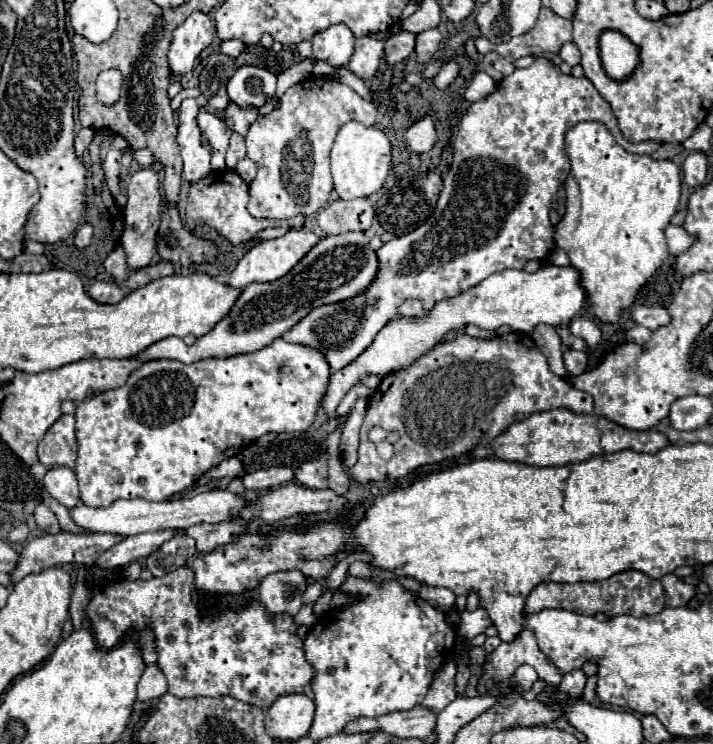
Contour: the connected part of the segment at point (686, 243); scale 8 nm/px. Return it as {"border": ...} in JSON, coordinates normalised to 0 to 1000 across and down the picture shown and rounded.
{"border":[[[940,301],[934,306],[934,320],[937,320],[937,333],[940,333],[942,344],[951,344],[971,331],[971,317],[957,304]]]}

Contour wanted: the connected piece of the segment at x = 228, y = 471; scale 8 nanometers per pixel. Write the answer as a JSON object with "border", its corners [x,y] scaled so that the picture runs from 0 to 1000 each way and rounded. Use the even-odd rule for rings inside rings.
{"border":[[[331,613],[328,616],[317,616],[317,618],[309,621],[309,626],[297,629],[289,640],[283,640],[278,645],[278,651],[292,651],[297,642],[314,642],[314,640],[320,640],[320,642],[337,642],[342,634],[345,634],[345,629],[342,629],[342,624],[339,624],[337,616],[331,616]]]}

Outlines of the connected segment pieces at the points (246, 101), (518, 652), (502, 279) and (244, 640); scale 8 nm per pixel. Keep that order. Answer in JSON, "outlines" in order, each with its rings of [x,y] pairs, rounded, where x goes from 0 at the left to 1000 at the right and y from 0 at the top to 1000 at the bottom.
{"outlines":[[[[339,89],[320,108],[320,132],[337,145],[367,145],[387,126],[387,102],[362,89]]],[[[735,844],[721,863],[704,863],[693,876],[687,876],[684,887],[676,895],[676,909],[668,919],[673,933],[682,933],[693,925],[693,917],[710,917],[718,911],[721,901],[732,892],[743,892],[752,898],[755,909],[769,917],[769,922],[783,922],[788,917],[788,903],[771,892],[771,884],[757,876],[752,866],[749,849]]],[[[769,358],[769,360],[757,360],[749,368],[741,368],[735,363],[718,363],[718,360],[696,366],[682,376],[676,376],[676,382],[668,382],[665,387],[656,387],[654,392],[645,392],[631,403],[617,403],[614,409],[609,409],[609,414],[603,414],[603,419],[595,419],[586,427],[547,430],[527,449],[525,460],[502,478],[502,484],[491,487],[485,495],[463,505],[463,516],[452,535],[452,551],[460,556],[460,562],[468,562],[477,538],[505,511],[511,511],[519,503],[539,508],[544,503],[561,500],[564,495],[572,495],[581,484],[586,484],[586,478],[603,473],[603,468],[620,460],[623,452],[634,444],[648,444],[656,435],[679,444],[696,444],[704,435],[712,435],[724,446],[746,449],[746,444],[755,435],[771,435],[771,438],[797,435],[808,425],[808,419],[819,414],[819,406],[822,406],[822,392],[813,384],[811,363],[802,358],[797,360]]],[[[255,761],[255,763],[247,763],[244,769],[236,769],[224,777],[210,777],[210,780],[168,780],[168,782],[157,782],[151,785],[149,790],[126,790],[126,809],[121,815],[121,828],[129,839],[129,847],[132,847],[132,858],[135,858],[135,866],[143,871],[143,874],[154,874],[160,871],[168,858],[182,847],[194,847],[199,849],[202,844],[213,844],[216,855],[219,855],[219,879],[222,879],[222,898],[230,903],[233,914],[236,914],[236,930],[250,935],[250,938],[269,938],[269,935],[328,935],[345,946],[356,946],[362,952],[370,952],[376,954],[381,949],[381,944],[390,938],[390,935],[398,935],[398,933],[424,933],[429,919],[435,919],[435,914],[440,911],[440,898],[432,892],[429,882],[426,882],[426,860],[418,855],[418,839],[412,836],[410,828],[401,828],[398,825],[390,825],[390,828],[379,828],[370,817],[367,809],[362,806],[353,806],[348,809],[345,815],[334,817],[334,820],[325,820],[325,817],[317,817],[311,823],[303,823],[303,825],[283,825],[278,820],[278,815],[269,809],[269,763],[266,761]]]]}

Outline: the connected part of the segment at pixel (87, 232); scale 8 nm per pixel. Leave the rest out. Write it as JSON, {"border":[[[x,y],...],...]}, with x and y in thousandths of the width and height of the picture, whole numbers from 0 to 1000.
{"border":[[[112,304],[109,312],[107,312],[107,320],[104,320],[104,328],[109,333],[121,333],[129,323],[129,306],[126,304]]]}

